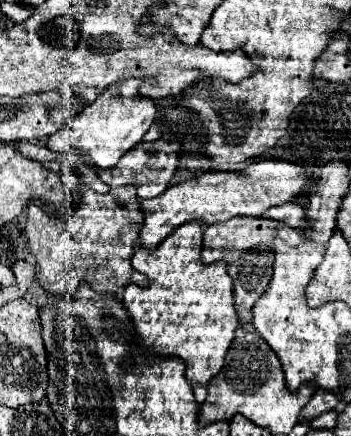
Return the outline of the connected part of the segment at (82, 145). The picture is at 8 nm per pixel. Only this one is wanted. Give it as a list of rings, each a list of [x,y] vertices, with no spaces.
[[[128,79],[122,85],[108,89],[94,103],[86,105],[80,115],[76,115],[70,123],[66,123],[60,131],[46,139],[46,147],[58,153],[82,151],[92,159],[96,167],[110,169],[126,151],[130,151],[138,141],[142,141],[144,133],[156,119],[156,111],[158,109],[152,99],[136,95],[136,79]]]

